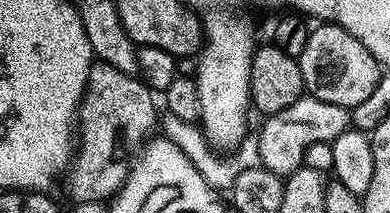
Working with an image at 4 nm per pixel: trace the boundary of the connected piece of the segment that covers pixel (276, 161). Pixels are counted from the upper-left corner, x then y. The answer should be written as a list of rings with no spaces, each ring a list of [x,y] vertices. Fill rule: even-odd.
[[[306,94],[299,98],[299,102],[295,102],[295,106],[287,106],[287,110],[279,110],[274,116],[265,116],[263,122],[265,125],[257,136],[260,167],[285,178],[304,165],[307,146],[315,146],[315,142],[332,142],[339,134],[350,131],[351,112],[343,106],[316,100]]]

